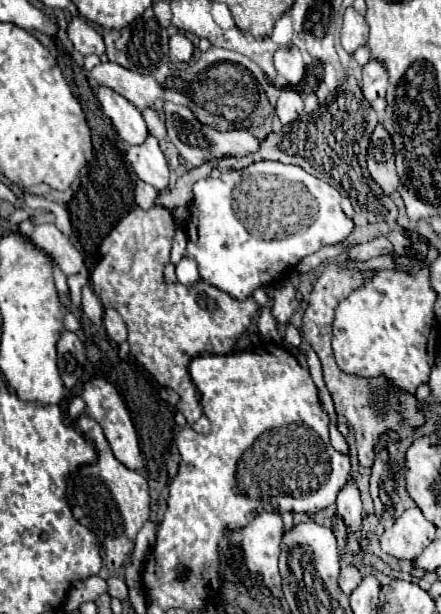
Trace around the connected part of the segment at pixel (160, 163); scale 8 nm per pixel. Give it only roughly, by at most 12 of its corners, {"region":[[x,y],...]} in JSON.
{"region":[[154,136],[126,158],[142,182],[166,190],[170,170]]}

